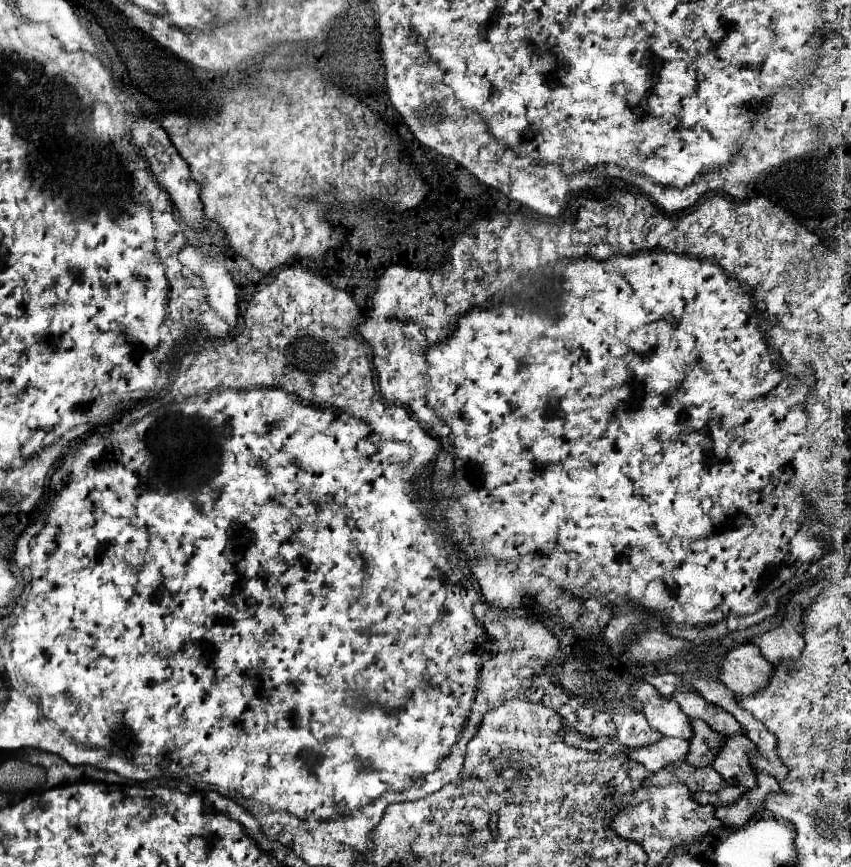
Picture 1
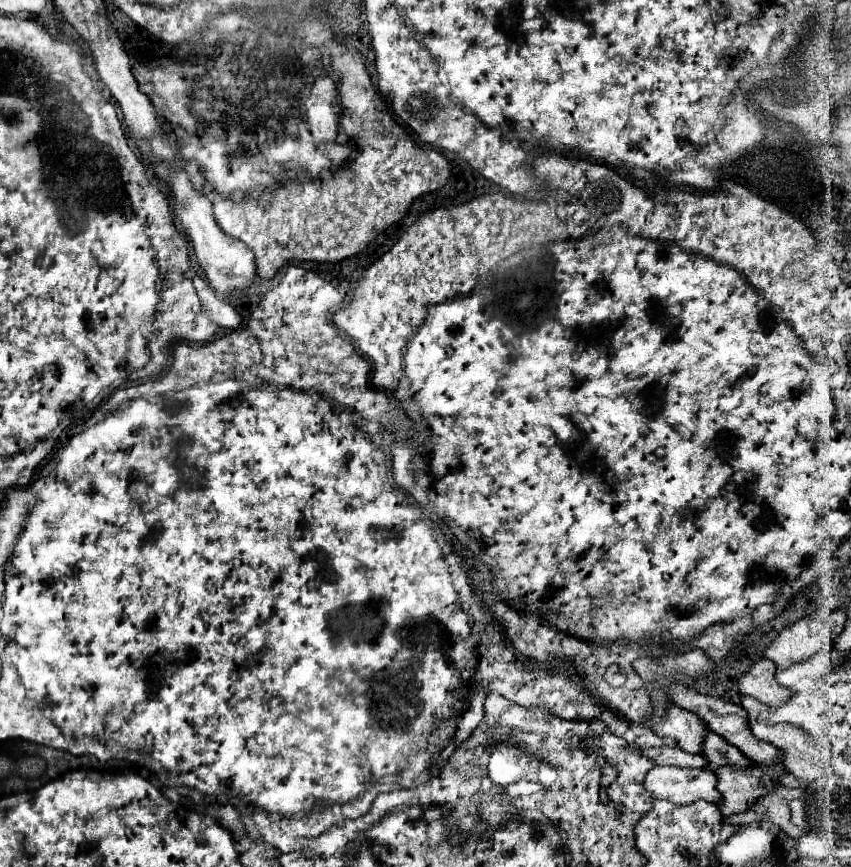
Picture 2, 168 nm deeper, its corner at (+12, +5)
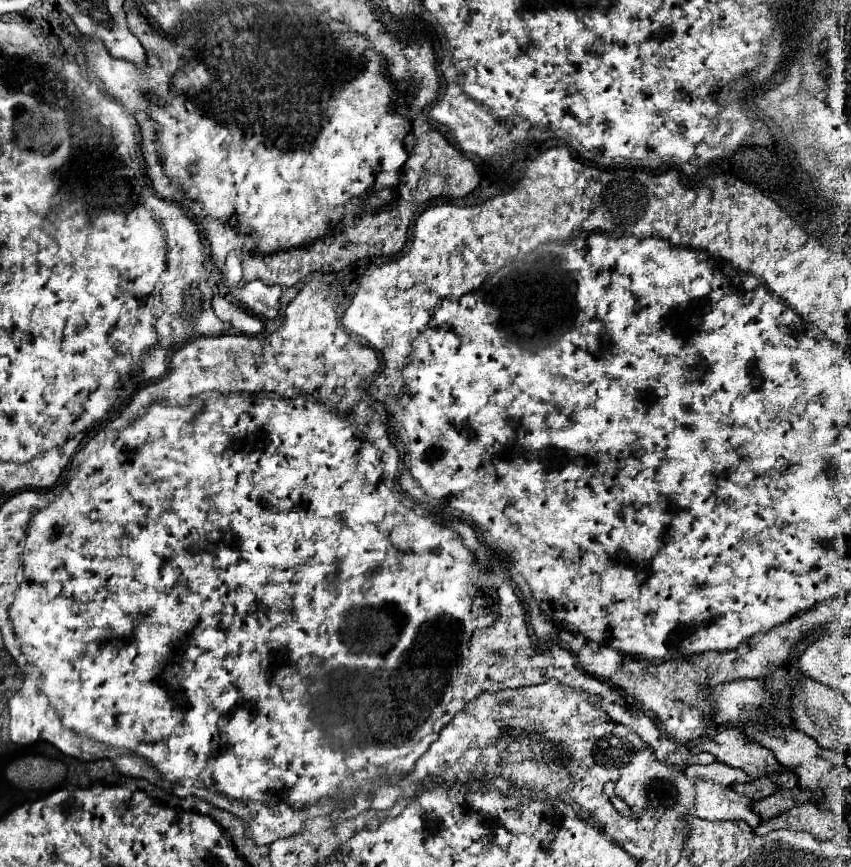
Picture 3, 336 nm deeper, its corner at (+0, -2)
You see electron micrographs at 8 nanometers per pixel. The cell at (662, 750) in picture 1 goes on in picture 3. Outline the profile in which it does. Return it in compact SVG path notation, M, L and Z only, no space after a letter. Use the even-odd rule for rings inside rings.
M714 762L710 766L688 766L688 768L684 768L684 774L692 776L692 778L714 782L718 786L732 786L732 784L750 780L750 776L746 772L732 768L728 764L722 764L722 762Z

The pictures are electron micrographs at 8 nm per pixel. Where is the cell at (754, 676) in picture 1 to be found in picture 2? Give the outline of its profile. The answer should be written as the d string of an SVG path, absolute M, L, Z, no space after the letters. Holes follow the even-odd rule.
M758 659L750 669L738 677L738 693L756 697L764 705L778 707L788 699L788 689L780 687L774 679L776 665L770 659Z

